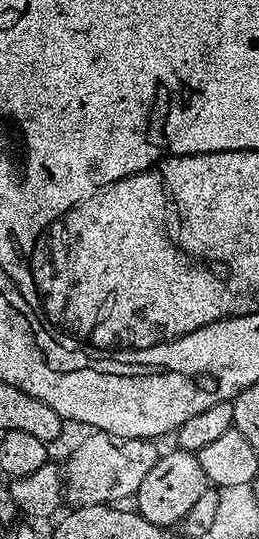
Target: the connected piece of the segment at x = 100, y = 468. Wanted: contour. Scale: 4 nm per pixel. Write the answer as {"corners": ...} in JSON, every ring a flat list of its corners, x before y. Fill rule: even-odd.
{"corners":[[93,430,77,444,77,449,63,464,63,496,70,505,107,504,116,505,136,497,143,478,147,478,151,466,158,458,157,445,149,438,126,438,113,436,110,432]]}

